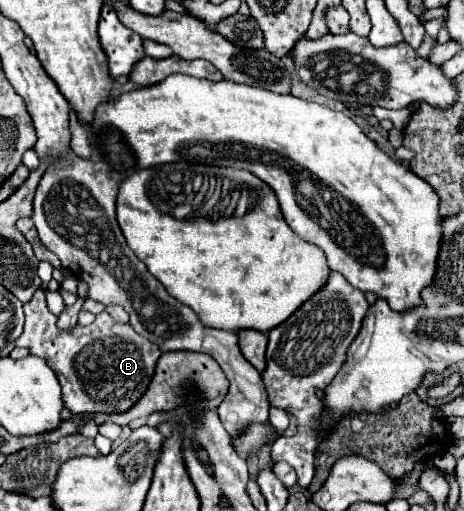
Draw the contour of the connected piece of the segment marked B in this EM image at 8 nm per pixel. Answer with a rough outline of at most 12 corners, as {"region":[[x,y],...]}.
{"region":[[45,289],[17,347],[47,361],[71,413],[127,411],[161,349],[103,311],[55,327]]}

